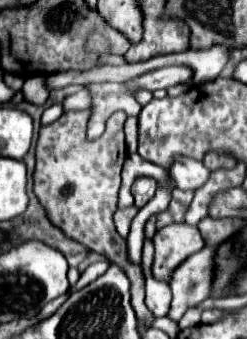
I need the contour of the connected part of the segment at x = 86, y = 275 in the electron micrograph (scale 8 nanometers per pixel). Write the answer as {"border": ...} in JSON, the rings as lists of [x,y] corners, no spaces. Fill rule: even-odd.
{"border":[[[97,262],[90,265],[81,275],[77,283],[73,286],[70,286],[68,293],[72,294],[81,288],[87,286],[91,282],[95,281],[97,277],[104,274],[109,266],[110,262]]]}

